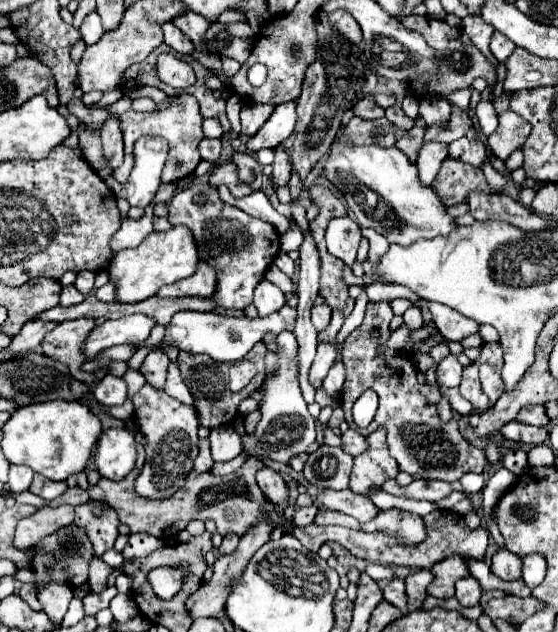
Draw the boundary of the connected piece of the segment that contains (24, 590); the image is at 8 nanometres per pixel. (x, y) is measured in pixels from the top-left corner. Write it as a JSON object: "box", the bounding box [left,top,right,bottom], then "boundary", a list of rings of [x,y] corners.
{"box":[20,584,42,610],"boundary":[[[24,584],[24,586],[20,588],[20,598],[22,598],[32,610],[42,610],[42,608],[40,608],[40,602],[38,602],[38,598],[36,598],[36,590],[34,590],[30,584]]]}

